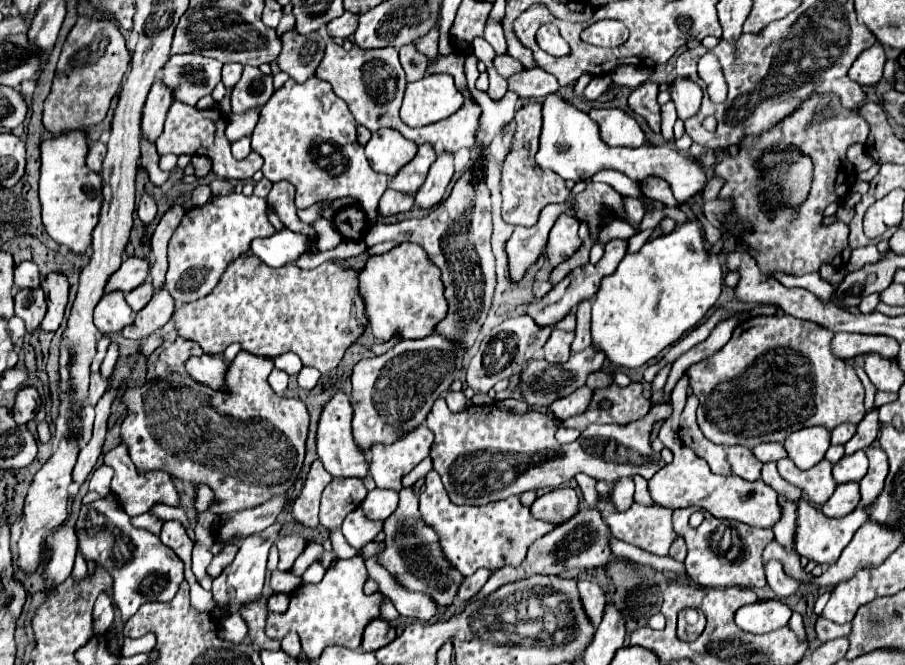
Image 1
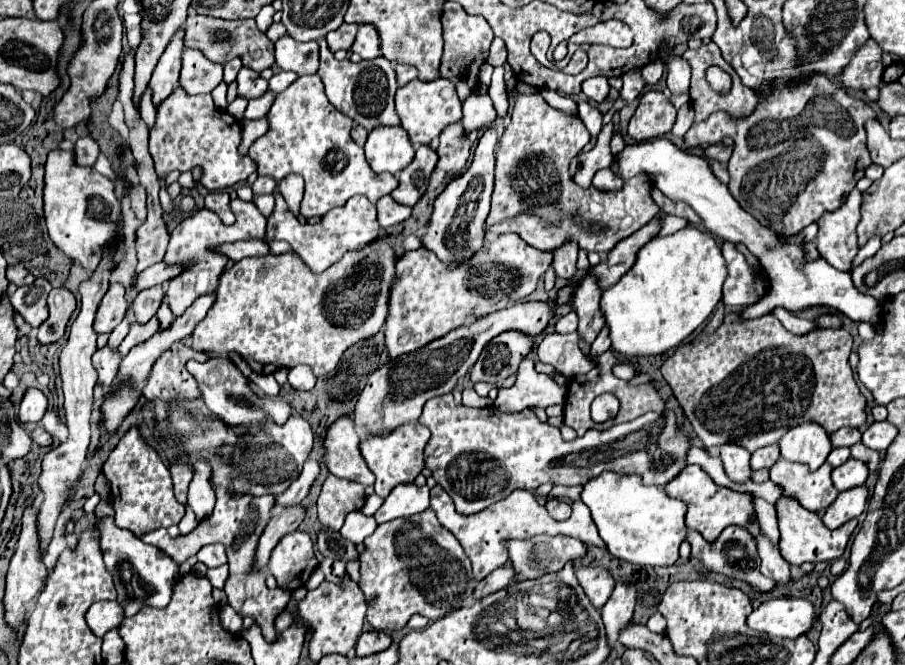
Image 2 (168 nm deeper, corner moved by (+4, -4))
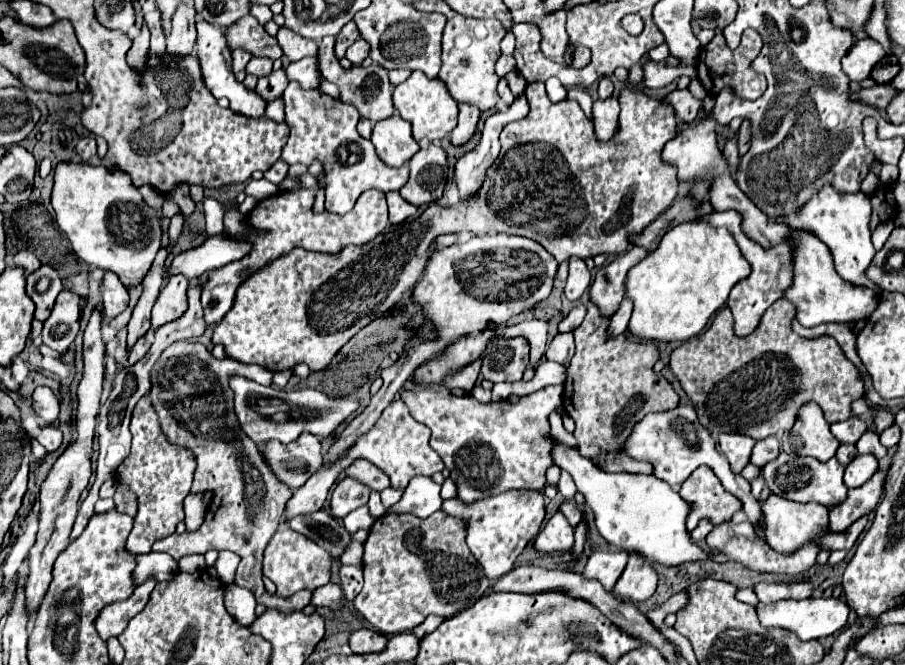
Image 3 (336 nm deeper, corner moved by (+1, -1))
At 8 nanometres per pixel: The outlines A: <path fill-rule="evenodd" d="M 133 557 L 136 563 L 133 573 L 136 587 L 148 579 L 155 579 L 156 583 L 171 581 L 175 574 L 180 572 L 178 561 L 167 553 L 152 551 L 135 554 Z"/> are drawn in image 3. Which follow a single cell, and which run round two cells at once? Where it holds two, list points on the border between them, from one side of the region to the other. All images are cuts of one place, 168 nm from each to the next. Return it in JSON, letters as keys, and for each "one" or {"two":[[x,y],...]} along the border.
{"A":"one"}

